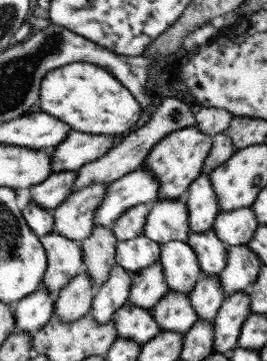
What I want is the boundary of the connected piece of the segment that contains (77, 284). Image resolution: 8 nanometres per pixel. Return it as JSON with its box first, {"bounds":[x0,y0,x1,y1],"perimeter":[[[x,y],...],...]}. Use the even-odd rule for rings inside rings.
{"bounds":[54,271,95,323],"perimeter":[[[81,271],[74,275],[62,289],[54,295],[54,315],[62,323],[70,323],[89,313],[95,288],[90,277]]]}

